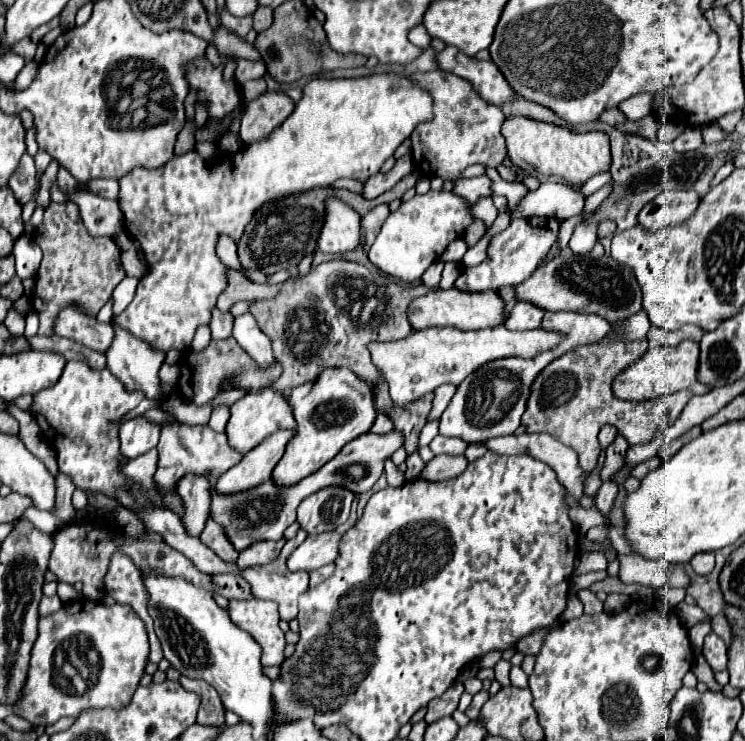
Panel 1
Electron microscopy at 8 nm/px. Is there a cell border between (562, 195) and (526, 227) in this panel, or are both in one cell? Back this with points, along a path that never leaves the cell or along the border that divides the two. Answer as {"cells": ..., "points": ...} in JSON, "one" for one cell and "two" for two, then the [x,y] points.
{"cells":"two","points":[[512,221],[514,221],[514,219],[532,217],[551,217],[562,221]]}

